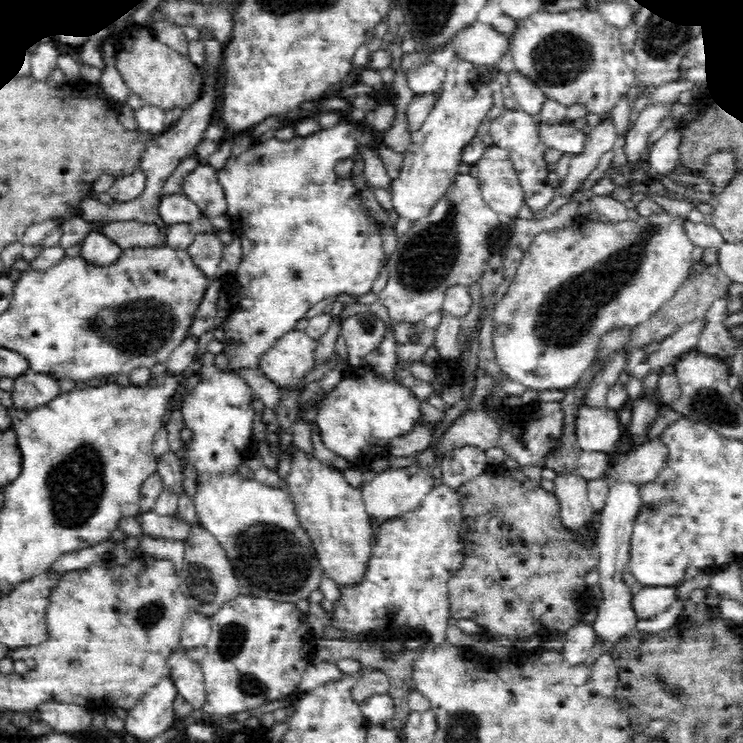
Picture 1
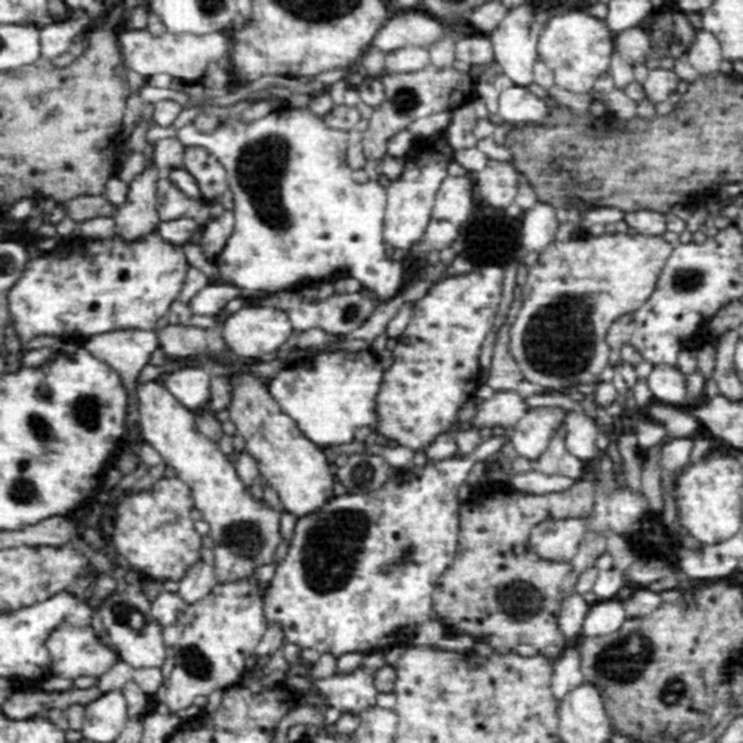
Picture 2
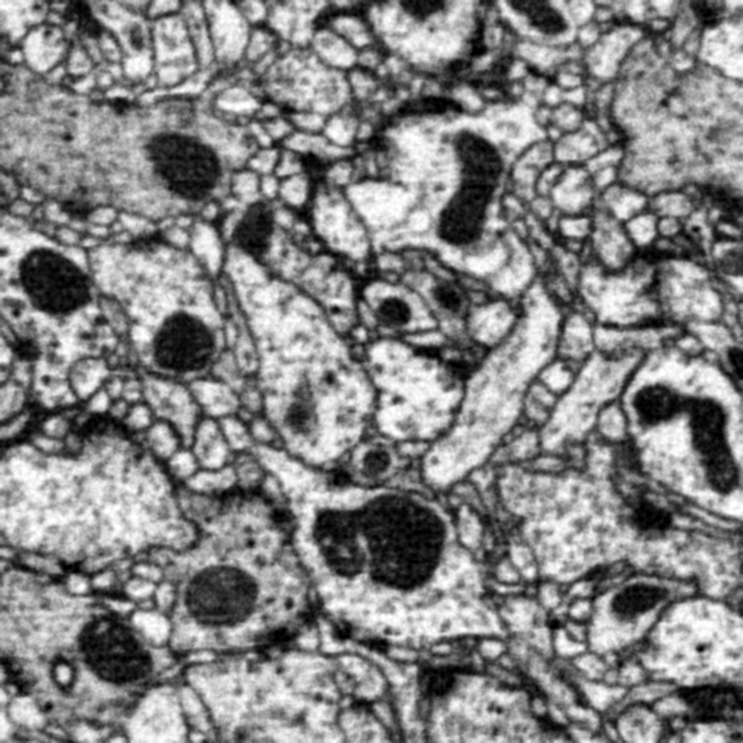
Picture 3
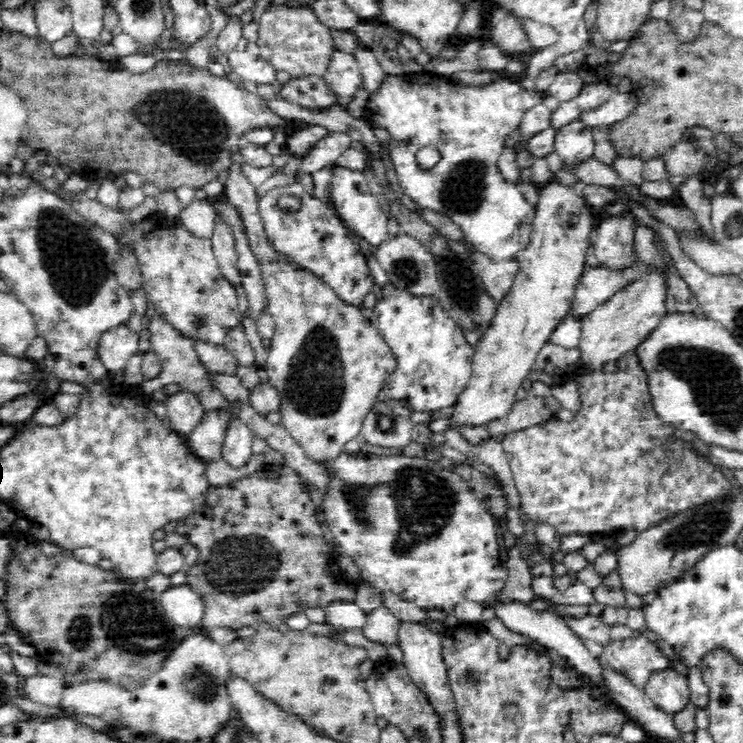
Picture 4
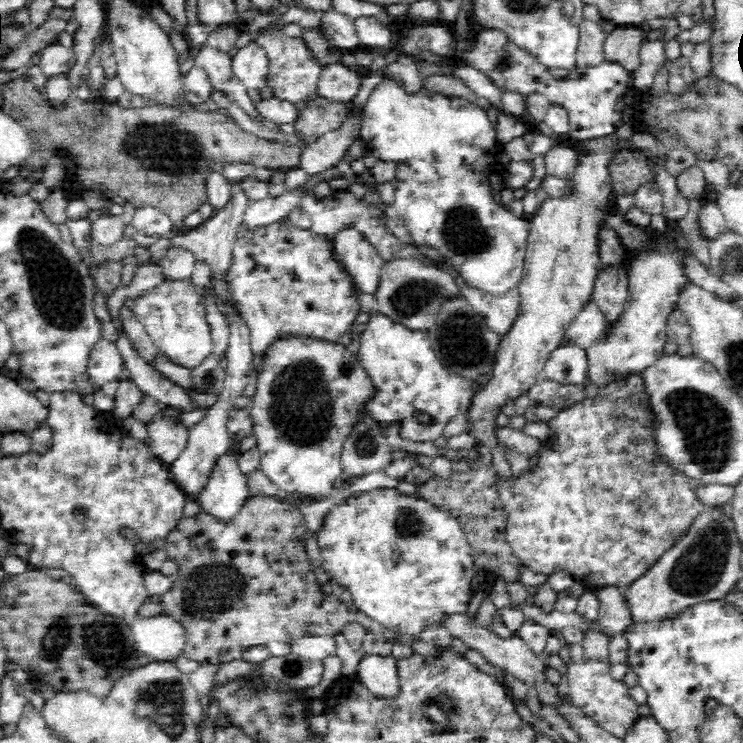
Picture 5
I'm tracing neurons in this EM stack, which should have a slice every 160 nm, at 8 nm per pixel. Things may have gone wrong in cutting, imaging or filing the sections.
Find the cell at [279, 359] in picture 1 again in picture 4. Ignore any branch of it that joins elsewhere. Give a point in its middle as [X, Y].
[498, 277]

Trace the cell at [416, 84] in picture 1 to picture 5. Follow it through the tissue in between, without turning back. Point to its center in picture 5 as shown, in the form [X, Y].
[342, 29]

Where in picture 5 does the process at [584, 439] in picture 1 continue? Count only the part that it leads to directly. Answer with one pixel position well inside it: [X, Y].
[167, 439]

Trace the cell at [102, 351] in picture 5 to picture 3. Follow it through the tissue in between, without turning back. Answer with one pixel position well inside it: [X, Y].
[90, 375]

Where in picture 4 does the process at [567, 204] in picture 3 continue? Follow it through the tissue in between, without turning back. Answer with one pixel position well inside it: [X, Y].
[574, 143]

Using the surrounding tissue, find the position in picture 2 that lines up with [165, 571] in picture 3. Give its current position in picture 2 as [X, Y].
[577, 571]

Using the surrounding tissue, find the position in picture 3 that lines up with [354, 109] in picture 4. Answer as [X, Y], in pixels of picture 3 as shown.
[352, 139]

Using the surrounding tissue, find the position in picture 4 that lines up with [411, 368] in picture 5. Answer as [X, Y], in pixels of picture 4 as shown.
[420, 332]

